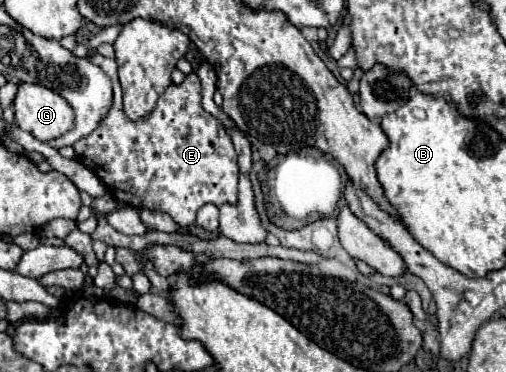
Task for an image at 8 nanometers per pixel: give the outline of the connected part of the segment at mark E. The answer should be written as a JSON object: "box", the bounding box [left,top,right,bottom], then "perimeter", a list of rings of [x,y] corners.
{"box":[73,53,239,227],"perimeter":[[[93,53],[89,59],[97,67],[103,67],[111,79],[113,105],[111,111],[107,111],[107,119],[103,119],[87,139],[75,141],[73,149],[77,159],[89,167],[119,201],[141,209],[165,211],[183,227],[193,225],[197,209],[207,203],[217,207],[235,203],[239,185],[237,153],[225,127],[203,111],[197,73],[187,75],[181,85],[169,85],[151,115],[129,121],[121,109],[121,85],[115,59],[99,53]]]}

